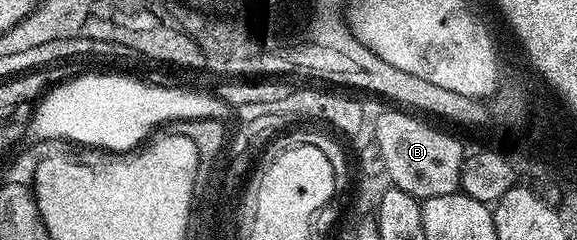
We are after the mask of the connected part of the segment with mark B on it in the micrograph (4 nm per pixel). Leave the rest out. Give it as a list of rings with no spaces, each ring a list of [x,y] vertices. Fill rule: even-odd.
[[[401,108],[393,109],[397,110],[385,110],[374,120],[371,134],[372,141],[377,142],[383,152],[385,174],[393,181],[390,183],[418,200],[458,193],[461,188],[461,164],[467,157],[467,150],[451,135],[420,122],[425,121],[420,117]]]

